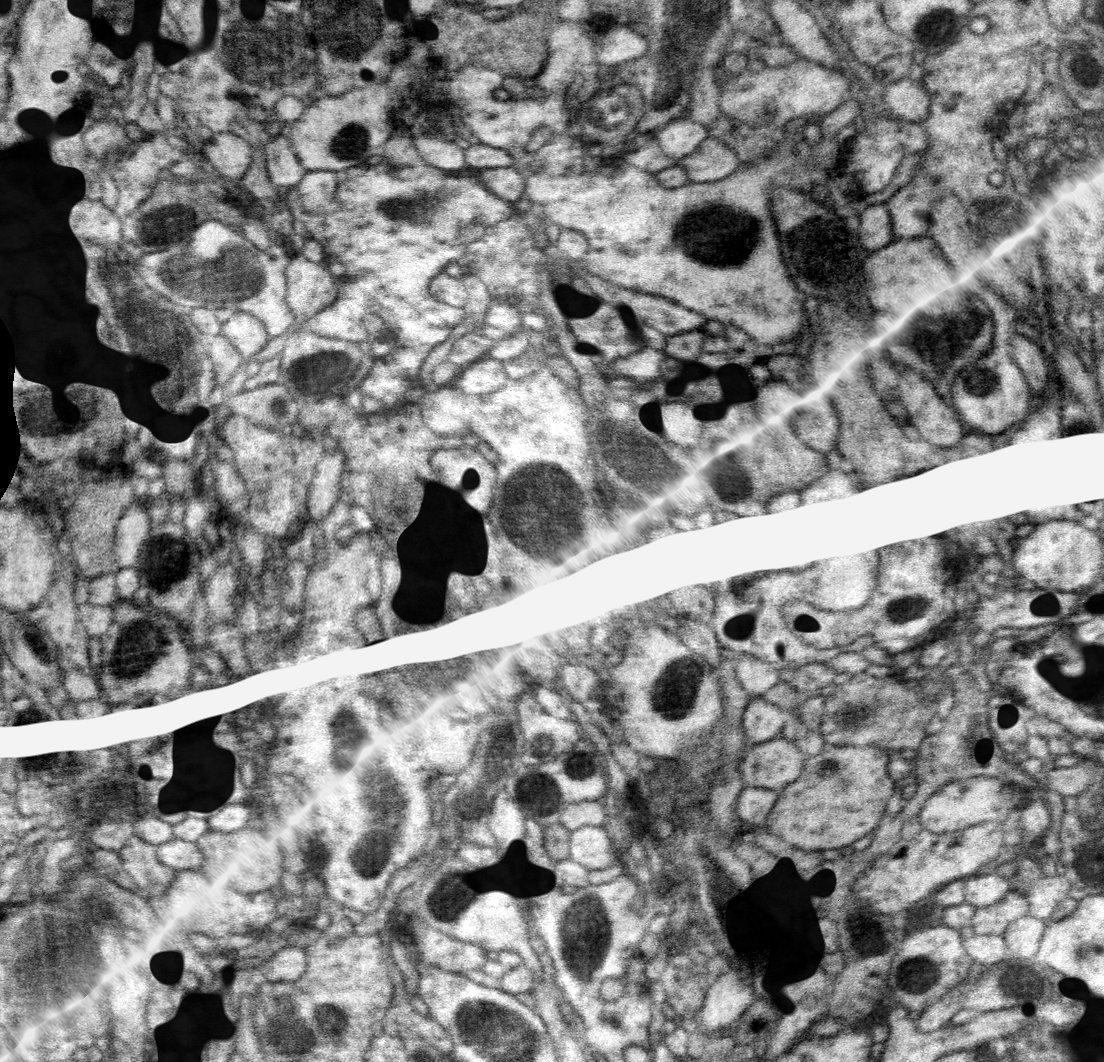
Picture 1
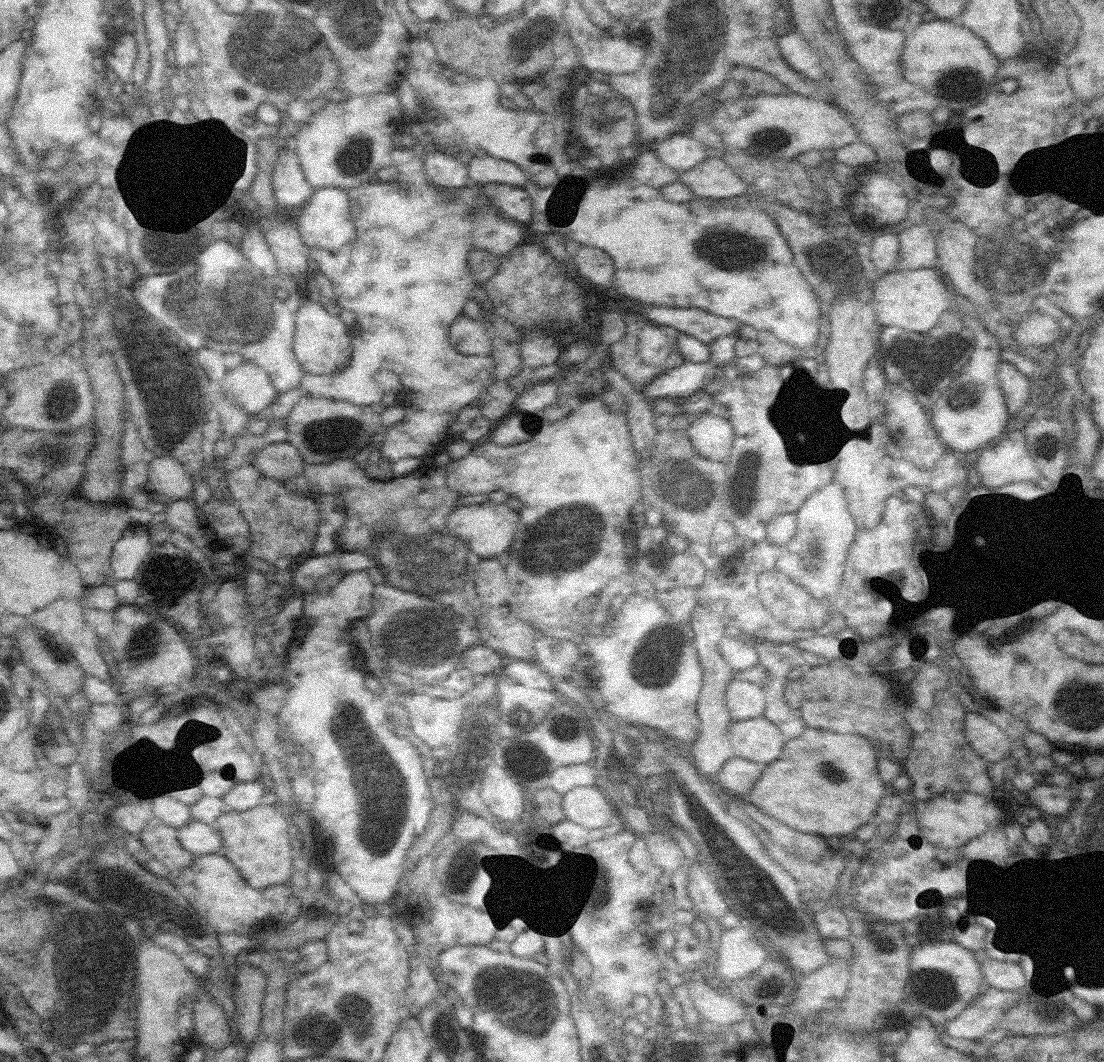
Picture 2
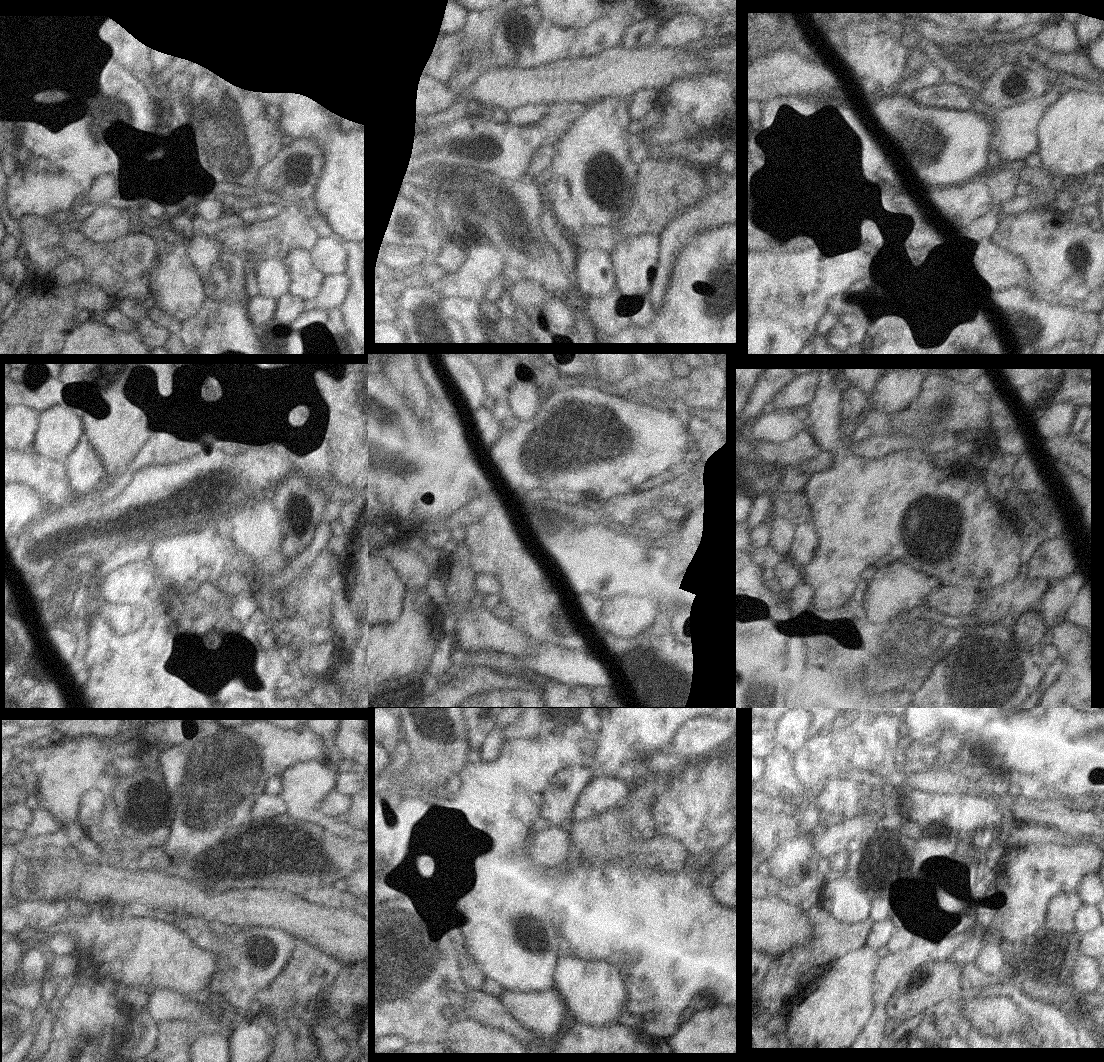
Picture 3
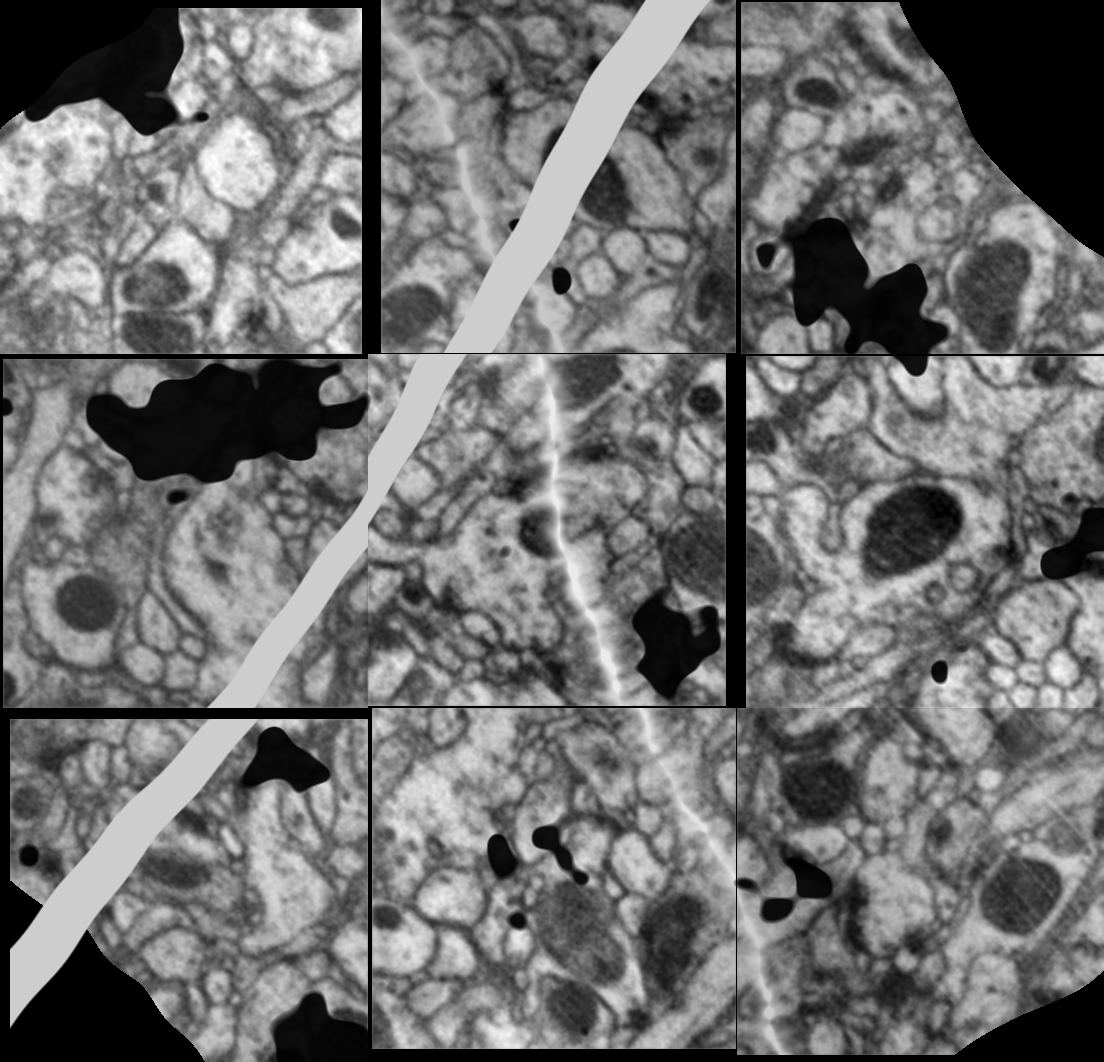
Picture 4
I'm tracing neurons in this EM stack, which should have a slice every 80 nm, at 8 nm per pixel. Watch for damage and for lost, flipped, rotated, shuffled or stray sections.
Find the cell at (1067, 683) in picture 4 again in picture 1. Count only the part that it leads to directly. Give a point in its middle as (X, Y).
(179, 855)

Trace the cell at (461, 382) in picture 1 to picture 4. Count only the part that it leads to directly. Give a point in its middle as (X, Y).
(478, 624)

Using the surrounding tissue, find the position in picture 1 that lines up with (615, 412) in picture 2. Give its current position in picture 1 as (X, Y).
(571, 381)

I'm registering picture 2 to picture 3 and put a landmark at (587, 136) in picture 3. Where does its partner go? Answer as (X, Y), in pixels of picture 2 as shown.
(801, 115)

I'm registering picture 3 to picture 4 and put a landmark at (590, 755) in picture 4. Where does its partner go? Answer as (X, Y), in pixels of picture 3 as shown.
(753, 689)

